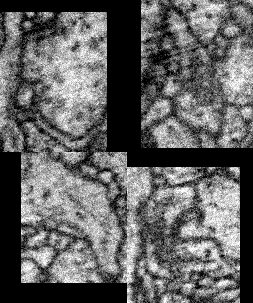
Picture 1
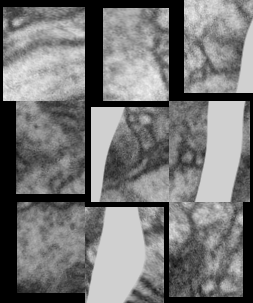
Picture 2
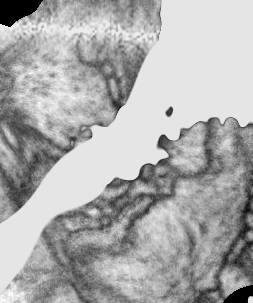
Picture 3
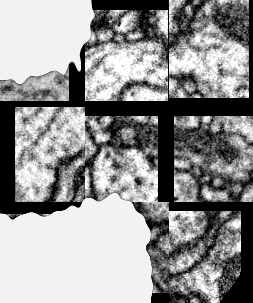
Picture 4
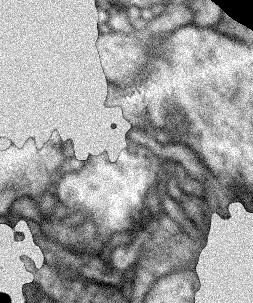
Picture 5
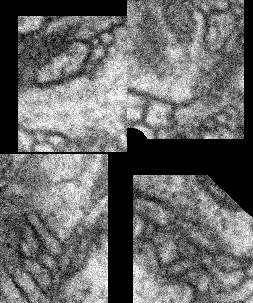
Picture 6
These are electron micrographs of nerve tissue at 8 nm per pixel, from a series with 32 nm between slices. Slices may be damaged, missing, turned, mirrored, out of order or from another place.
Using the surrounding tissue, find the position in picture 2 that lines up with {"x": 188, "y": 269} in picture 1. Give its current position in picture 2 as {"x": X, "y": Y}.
{"x": 126, "y": 126}

